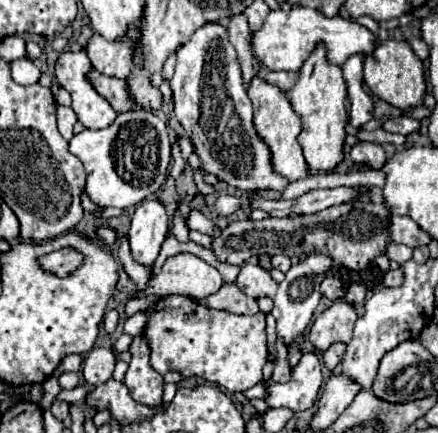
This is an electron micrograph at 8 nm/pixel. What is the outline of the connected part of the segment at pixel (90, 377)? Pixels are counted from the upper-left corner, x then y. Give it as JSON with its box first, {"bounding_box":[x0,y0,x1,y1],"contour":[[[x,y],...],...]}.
{"bounding_box":[82,348,116,386],"contour":[[[94,348],[84,358],[84,368],[82,368],[84,380],[90,386],[104,384],[104,382],[108,382],[112,378],[114,366],[116,366],[116,356],[114,356],[112,350],[108,350],[108,348]]]}

